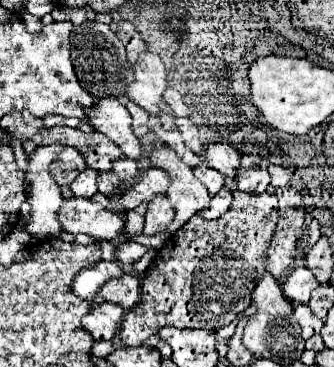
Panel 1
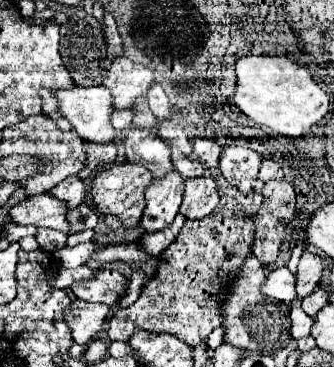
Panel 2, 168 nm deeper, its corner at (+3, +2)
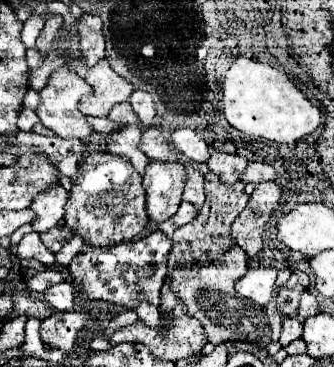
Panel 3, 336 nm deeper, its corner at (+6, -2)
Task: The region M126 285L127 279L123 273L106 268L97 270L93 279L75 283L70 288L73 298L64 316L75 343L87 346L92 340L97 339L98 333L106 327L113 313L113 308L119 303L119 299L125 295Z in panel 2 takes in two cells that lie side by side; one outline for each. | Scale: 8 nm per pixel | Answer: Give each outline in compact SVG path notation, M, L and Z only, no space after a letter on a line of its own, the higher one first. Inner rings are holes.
M106 268L97 270L93 279L75 283L70 293L79 300L103 303L113 309L125 295L126 285L123 273Z
M73 297L64 316L74 342L87 346L97 339L112 313L113 309L103 303L87 302Z

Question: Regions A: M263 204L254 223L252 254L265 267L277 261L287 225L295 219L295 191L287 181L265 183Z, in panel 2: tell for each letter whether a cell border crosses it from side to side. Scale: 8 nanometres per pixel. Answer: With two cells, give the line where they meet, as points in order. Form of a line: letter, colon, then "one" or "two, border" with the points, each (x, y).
A: one

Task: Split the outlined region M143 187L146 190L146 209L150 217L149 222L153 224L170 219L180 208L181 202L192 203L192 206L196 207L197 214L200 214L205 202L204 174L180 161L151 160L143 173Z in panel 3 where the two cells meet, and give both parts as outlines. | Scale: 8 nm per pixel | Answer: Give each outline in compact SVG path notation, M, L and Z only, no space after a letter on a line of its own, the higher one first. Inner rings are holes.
M151 160L143 173L146 209L153 224L170 219L180 208L187 180L187 165L180 161Z
M187 165L187 180L182 194L181 202L192 203L196 207L197 214L202 211L205 202L204 174L195 171Z

